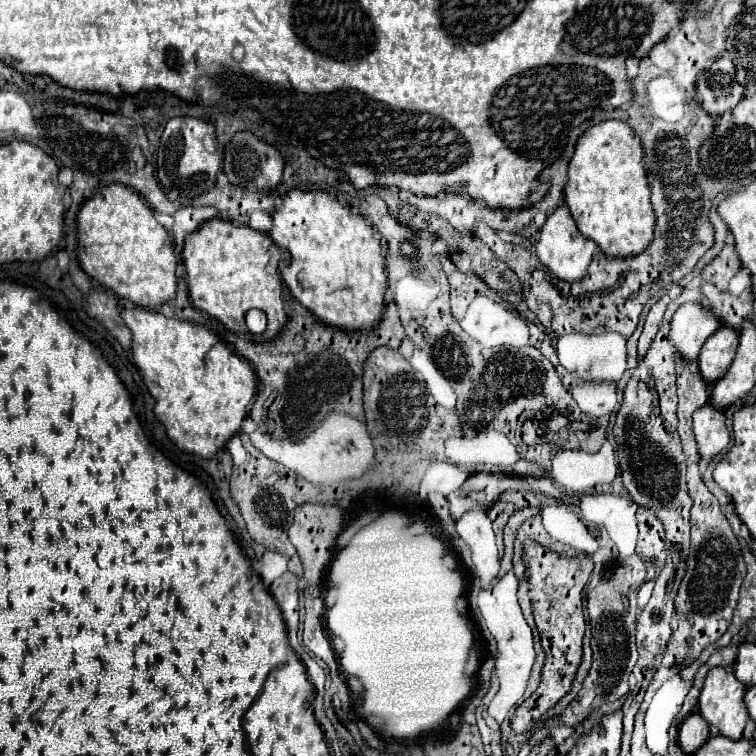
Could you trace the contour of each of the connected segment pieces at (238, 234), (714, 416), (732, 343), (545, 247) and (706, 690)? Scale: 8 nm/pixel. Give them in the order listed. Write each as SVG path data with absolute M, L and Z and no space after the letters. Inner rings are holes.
M222 218L206 220L196 232L192 232L186 238L182 252L192 306L220 320L228 330L246 334L250 340L256 342L272 340L272 336L276 336L288 320L278 270L278 262L284 258L288 258L288 254L280 250L270 240L270 236L262 232L256 232L248 226L240 226ZM250 308L262 310L268 318L266 330L258 336L250 334L244 322L244 316Z
M712 402L704 404L704 408L698 408L694 412L694 436L700 456L710 460L722 452L730 442L724 410L716 408Z
M722 326L704 342L698 364L706 382L716 382L726 374L728 366L734 360L736 348L738 348L738 330L730 326Z
M558 206L554 210L554 214L548 216L548 220L546 220L546 224L540 230L538 240L536 240L536 254L538 254L540 262L556 278L562 278L562 280L568 280L568 282L578 282L578 280L584 278L584 274L590 266L590 260L594 256L594 250L596 250L596 244L590 238L582 236L582 232L576 228L576 222L572 220L566 206Z
M712 668L706 676L704 688L700 692L700 700L698 700L698 712L706 718L706 722L710 724L712 734L724 734L732 740L740 740L742 738L742 730L748 722L748 712L746 712L746 704L744 704L744 692L746 686L742 686L732 668Z

